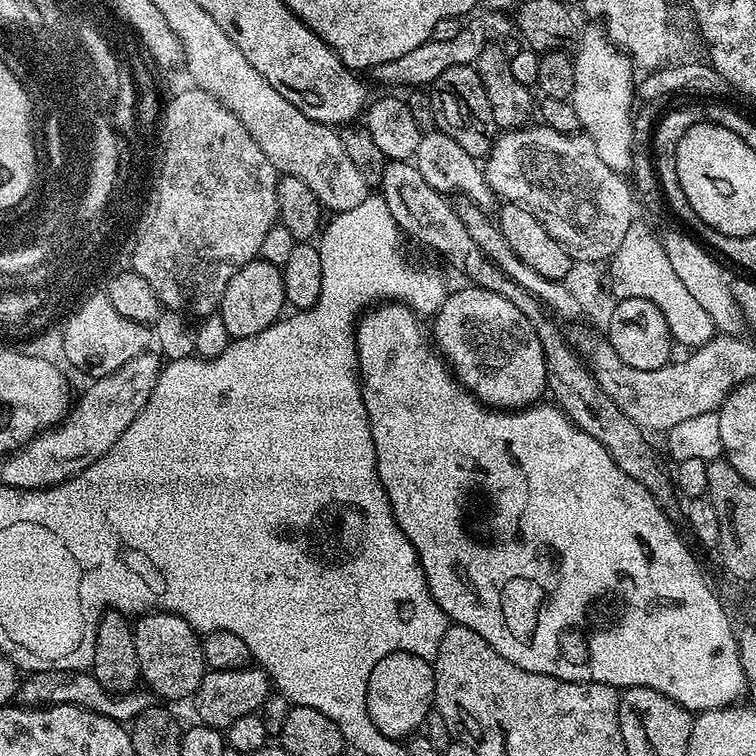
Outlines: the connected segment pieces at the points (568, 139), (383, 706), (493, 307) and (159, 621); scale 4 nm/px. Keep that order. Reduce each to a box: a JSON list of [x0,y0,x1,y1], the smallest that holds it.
[[482,122,638,266],[366,652,436,740],[430,290,523,410],[134,610,206,700]]

